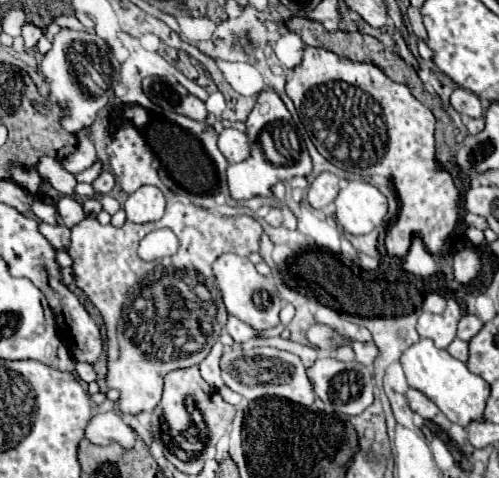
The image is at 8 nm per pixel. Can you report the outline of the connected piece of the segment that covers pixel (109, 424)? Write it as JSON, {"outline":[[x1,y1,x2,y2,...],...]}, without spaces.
{"outline":[[98,412,90,418,86,426,86,440,92,444,112,444,120,442,124,448,134,446,134,430,122,420,118,412]]}

